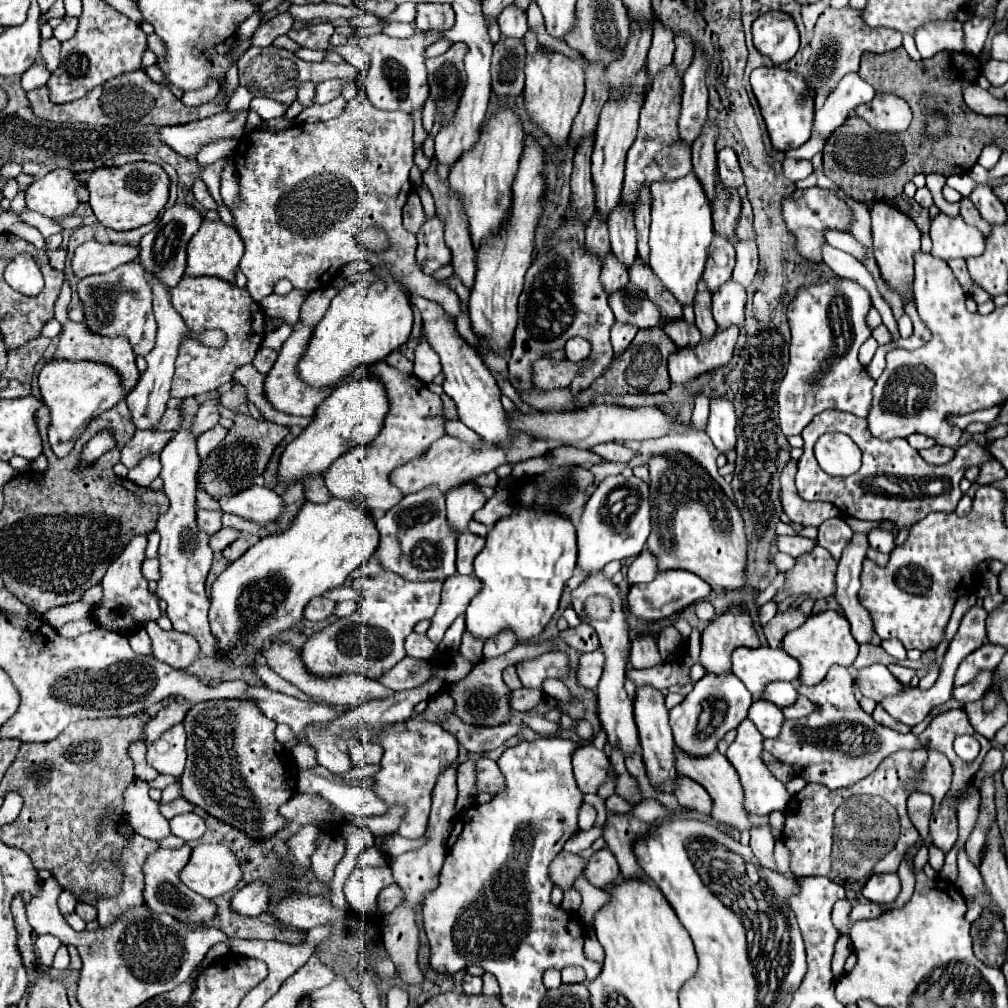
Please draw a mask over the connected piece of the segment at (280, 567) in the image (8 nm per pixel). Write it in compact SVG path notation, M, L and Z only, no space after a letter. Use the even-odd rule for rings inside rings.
M333 497L327 503L305 501L285 531L259 539L237 561L227 565L227 569L215 579L211 587L209 621L213 635L219 639L219 649L223 651L223 657L231 659L235 667L247 665L251 663L251 659L257 659L259 651L269 641L273 641L277 633L297 625L303 619L303 609L313 597L319 597L325 591L343 585L349 573L375 553L377 545L379 531L375 527L375 521L369 517L367 505L363 505L361 497Z

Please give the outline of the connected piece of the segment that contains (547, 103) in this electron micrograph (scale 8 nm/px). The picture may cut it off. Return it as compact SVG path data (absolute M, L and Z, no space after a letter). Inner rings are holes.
M529 29L523 37L525 49L527 49L527 63L525 63L525 103L527 113L545 129L545 133L551 137L555 147L561 147L571 131L573 119L579 111L579 105L583 101L583 61L571 59L557 51L545 51L539 47L537 33Z

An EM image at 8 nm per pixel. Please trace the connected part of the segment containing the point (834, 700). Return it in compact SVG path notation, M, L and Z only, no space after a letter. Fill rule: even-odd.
M831 667L821 683L813 687L799 685L797 693L813 701L817 705L817 711L801 719L787 719L783 723L781 735L775 739L765 739L763 747L779 761L791 765L795 775L803 777L807 783L821 783L829 789L849 787L871 775L879 767L879 763L891 753L899 749L923 747L923 743L913 733L901 735L879 723L875 725L873 717L859 707L853 695L853 677L845 667Z

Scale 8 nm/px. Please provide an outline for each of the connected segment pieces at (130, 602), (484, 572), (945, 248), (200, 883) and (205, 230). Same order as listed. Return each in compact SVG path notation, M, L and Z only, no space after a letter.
M135 535L131 539L131 543L125 547L125 551L107 569L107 573L101 581L105 597L93 609L93 617L101 627L123 633L123 635L129 635L139 627L141 621L157 619L161 615L157 597L149 593L147 579L141 573L141 563L145 561L145 547L147 547L147 535Z
M523 507L515 509L509 517L499 519L485 537L485 547L475 559L475 575L483 581L483 589L471 599L471 605L467 607L465 619L467 629L481 639L489 639L491 635L499 633L501 629L509 627L517 633L519 639L535 637L543 631L543 627L551 621L553 613L557 611L559 597L563 591L565 581L573 575L575 561L577 561L577 539L575 539L575 527L573 523L553 511L545 511L541 507Z
M939 213L931 219L931 241L933 249L931 253L939 259L953 259L953 257L975 257L983 253L985 241L983 233L967 225L961 215L949 217L945 213Z
M199 845L193 849L189 863L181 869L179 879L191 891L215 899L225 895L241 881L239 861L225 845Z
M203 219L201 229L191 237L189 247L187 247L185 275L191 275L191 277L213 275L213 277L221 277L225 281L235 281L235 271L239 267L243 251L245 251L245 245L243 245L243 239L239 237L235 227L229 227L223 221Z

